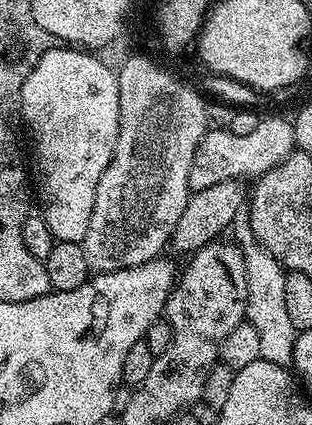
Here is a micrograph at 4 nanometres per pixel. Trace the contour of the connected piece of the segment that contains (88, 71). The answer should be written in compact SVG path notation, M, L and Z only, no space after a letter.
M50 48L39 58L39 62L29 72L27 79L25 79L23 86L20 89L19 104L21 107L21 115L27 121L27 126L31 129L31 142L35 145L35 166L39 169L39 194L37 190L37 198L43 201L43 207L41 207L41 213L45 224L49 224L49 232L53 232L53 236L61 242L78 242L82 243L85 232L89 228L89 216L93 216L93 200L97 200L97 180L101 180L101 172L105 172L105 168L109 168L109 160L113 160L113 152L115 151L115 145L117 144L117 136L119 135L119 80L114 69L110 70L105 63L99 58L94 58L94 53L84 52L79 48L59 48L63 50L56 50L56 48Z

